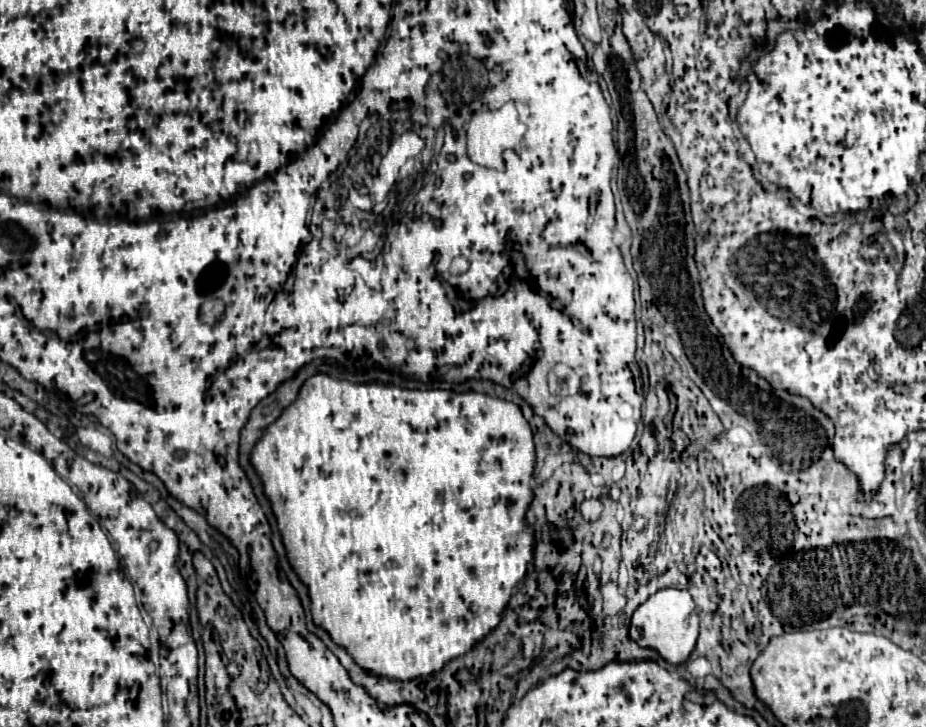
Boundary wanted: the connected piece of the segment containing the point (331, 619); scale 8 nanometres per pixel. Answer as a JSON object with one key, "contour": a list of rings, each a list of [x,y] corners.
{"contour":[[[316,374],[306,380],[298,398],[282,416],[266,428],[252,452],[252,464],[262,478],[264,494],[272,502],[288,560],[310,590],[314,622],[322,626],[338,646],[346,648],[356,664],[372,674],[412,680],[442,670],[448,660],[466,654],[476,642],[484,640],[484,636],[498,626],[514,586],[530,572],[534,536],[526,526],[524,516],[534,496],[530,480],[536,454],[532,450],[532,430],[520,408],[508,400],[478,392],[454,394],[450,390],[404,390],[376,382],[352,384]]]}

